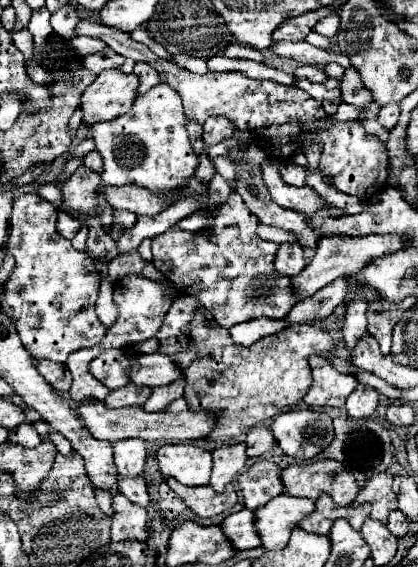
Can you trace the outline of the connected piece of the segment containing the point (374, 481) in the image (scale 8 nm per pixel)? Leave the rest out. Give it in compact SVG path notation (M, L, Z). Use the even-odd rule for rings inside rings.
M382 472L378 476L372 476L360 488L356 500L350 506L356 508L360 504L372 504L370 518L380 520L382 524L388 524L388 514L398 508L396 494L392 492L392 480L394 480L394 476L390 472Z

